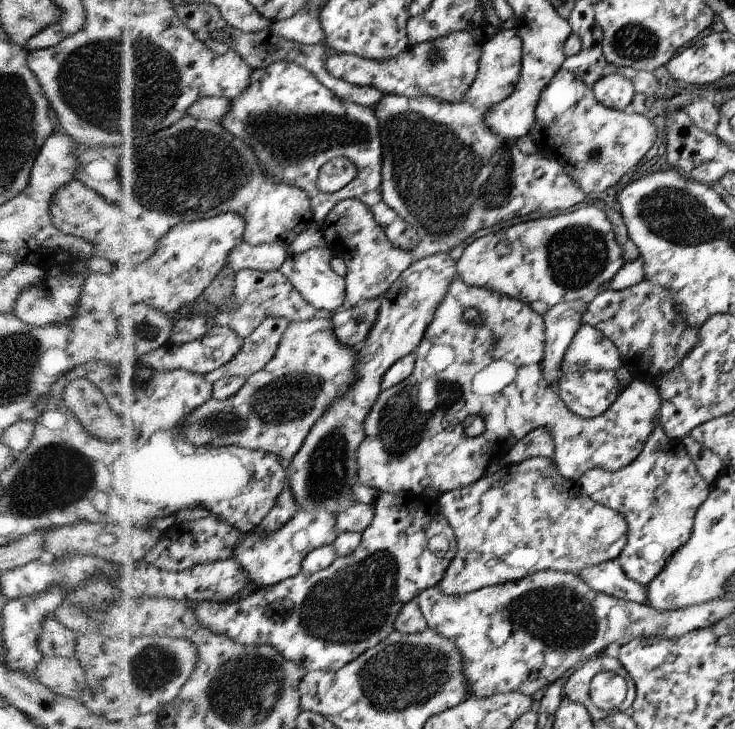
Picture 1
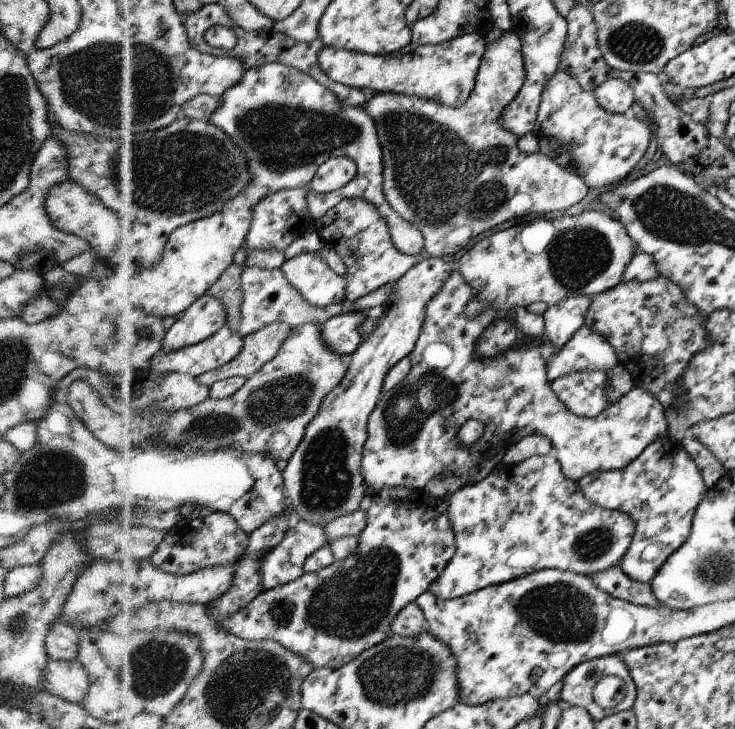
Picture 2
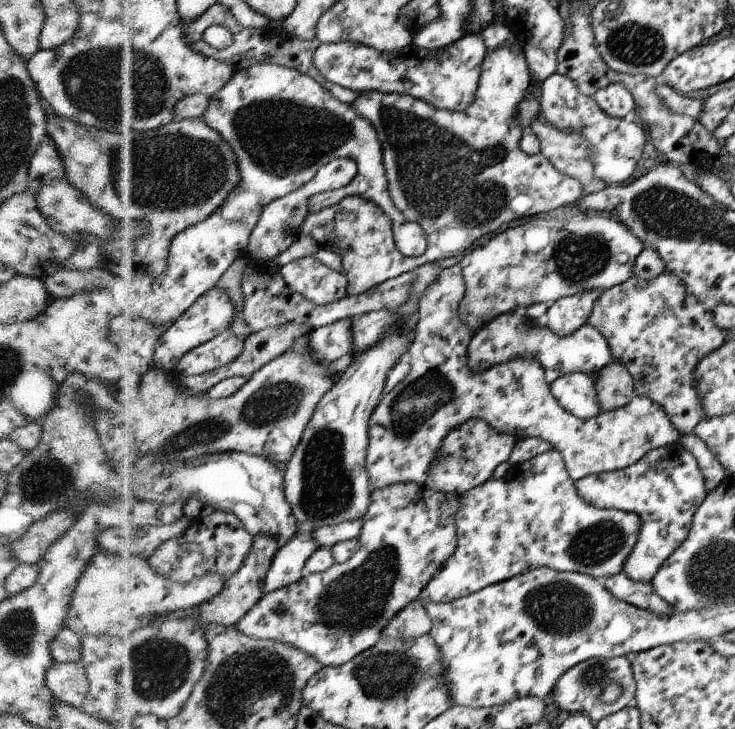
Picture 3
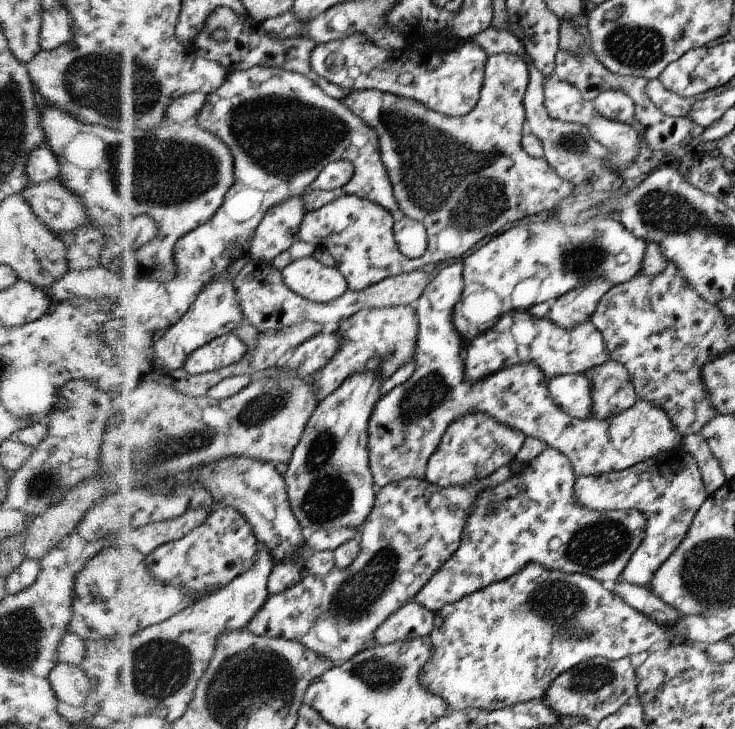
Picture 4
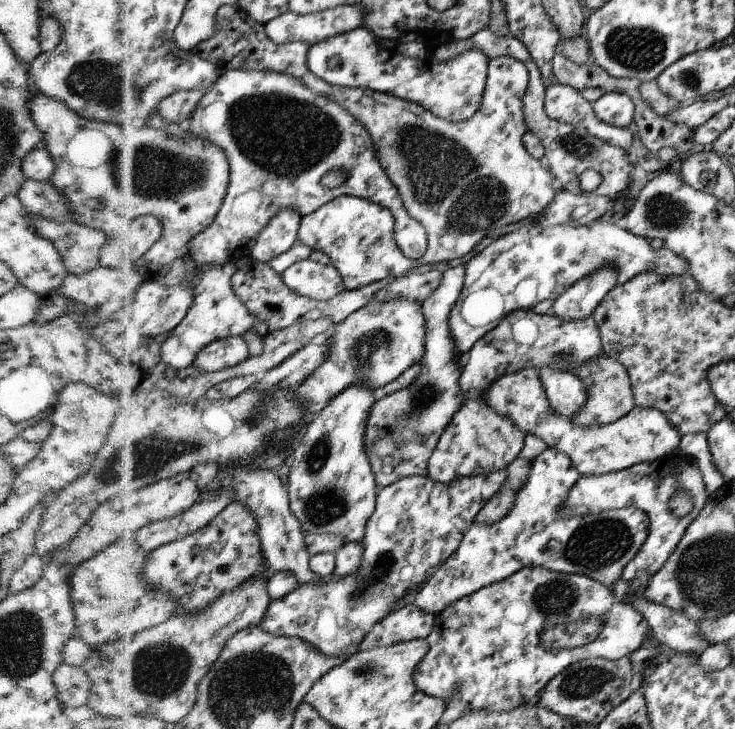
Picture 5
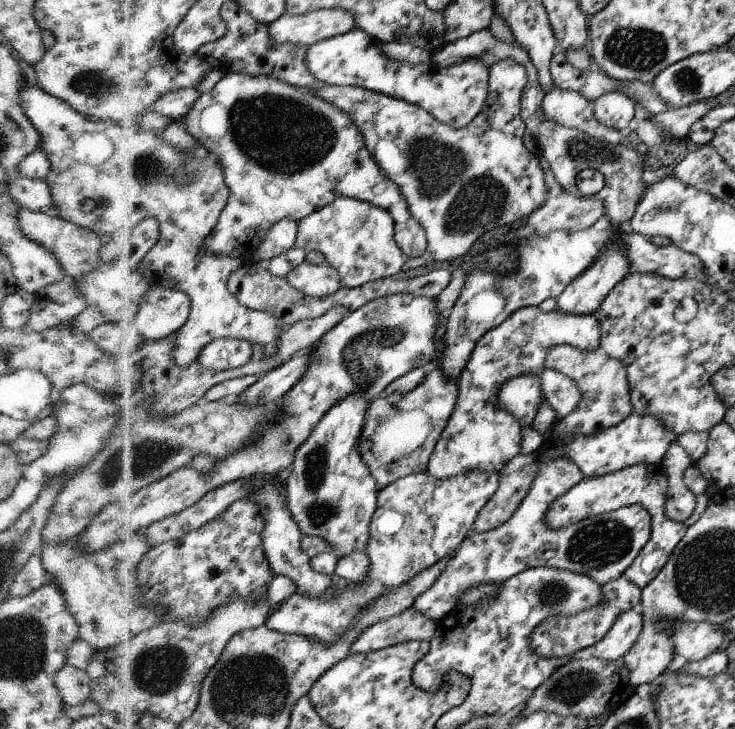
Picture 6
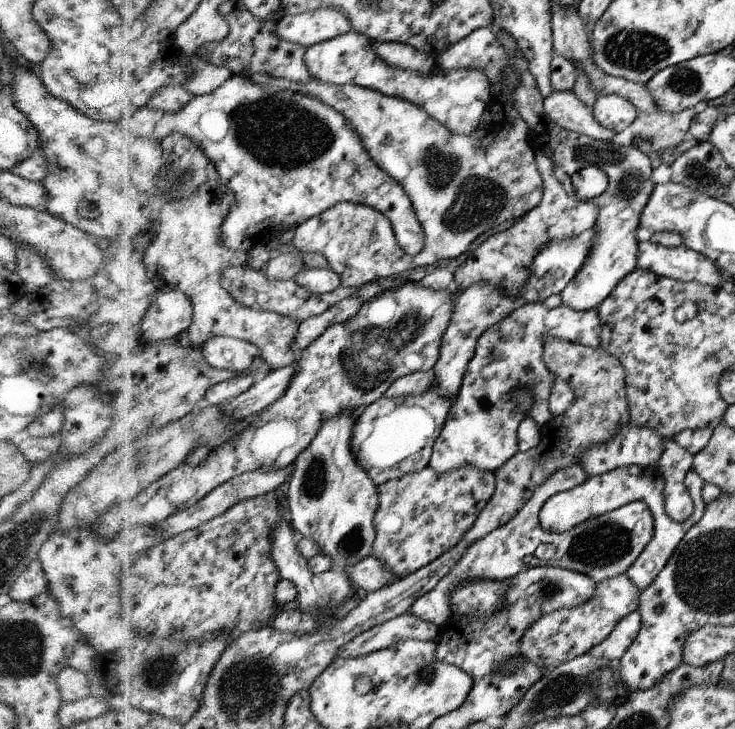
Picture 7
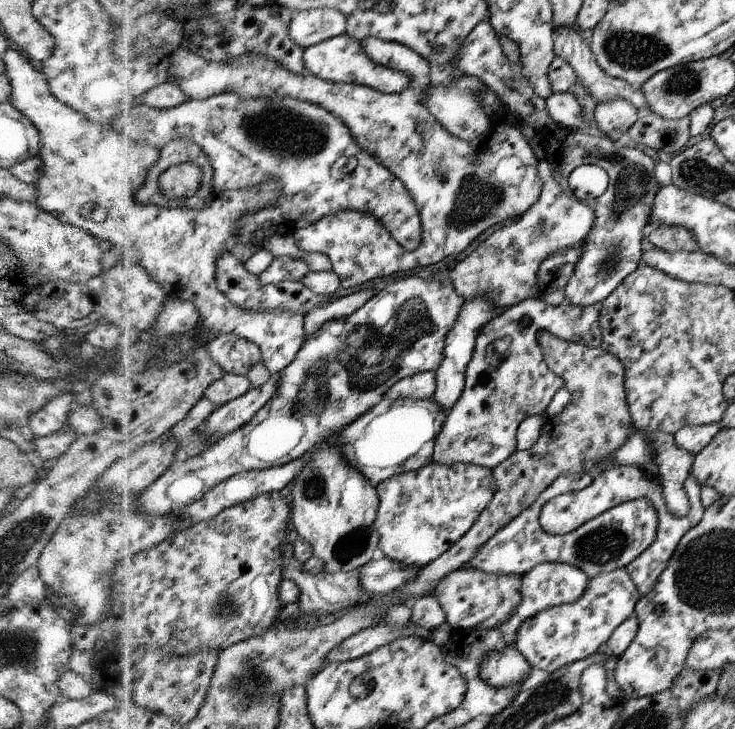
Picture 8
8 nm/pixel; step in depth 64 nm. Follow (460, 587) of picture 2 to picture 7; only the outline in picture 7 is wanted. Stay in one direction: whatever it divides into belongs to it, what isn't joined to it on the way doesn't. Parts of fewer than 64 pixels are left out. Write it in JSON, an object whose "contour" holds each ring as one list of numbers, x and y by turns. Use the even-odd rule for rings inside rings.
{"contour":[[579,464,555,470,549,478,545,478,545,482,537,486,532,498,521,506,512,521,499,526,480,541,473,542,457,565,453,566,452,571,445,574,436,587,429,590,424,597,413,602,409,613,416,615,423,622,431,622,435,627,442,626,451,617,450,595,458,586,477,579,501,582,537,566,567,568,585,574,595,582,608,581,617,574,625,573,625,570,640,557,644,547,652,541,655,525,647,504,639,501,625,504,596,518,589,518,567,532,553,533,540,526,541,510,548,499,580,486,586,478]]}

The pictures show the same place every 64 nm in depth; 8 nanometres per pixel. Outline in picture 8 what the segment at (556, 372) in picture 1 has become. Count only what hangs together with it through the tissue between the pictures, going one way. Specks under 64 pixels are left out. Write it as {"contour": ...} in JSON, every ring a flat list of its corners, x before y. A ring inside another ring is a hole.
{"contour":[[487,19,482,20,467,34,466,40,463,40,461,48,457,50,455,58,449,62,455,66,455,70,465,75,473,75,483,80,485,87,493,86,498,97,504,102,510,111,518,114,520,122,526,123,533,128,534,133,539,137,542,148,545,152,549,168,552,168,552,176,561,186,561,190,567,191,568,176,571,170,577,168,580,164,593,164,602,168,607,176,608,183,603,194,597,198,593,198,584,202,585,206,589,205,594,212,594,221,592,229,584,236,582,253,580,261,576,264,576,270,569,278,568,284,565,285,563,296,566,303,573,306,591,306,604,301,616,289,616,286,624,280,628,274,631,274,639,264,639,256,641,256,641,238,643,238,643,226,647,224,647,216,652,212,652,204,659,186,657,180,653,176,653,160,649,156,645,156,641,150,635,148,637,144,643,144,651,150,657,152,679,152,682,144,689,137,688,134,688,116,677,119,659,118,656,114,648,110,640,110,637,120,629,126,629,128,619,136,616,142,608,139,603,134,591,134,588,131,575,130,557,125,547,114,544,99,536,94,531,86,531,82,521,74,521,62,510,63,505,55,501,53,501,47,497,41,498,34,495,34]]}

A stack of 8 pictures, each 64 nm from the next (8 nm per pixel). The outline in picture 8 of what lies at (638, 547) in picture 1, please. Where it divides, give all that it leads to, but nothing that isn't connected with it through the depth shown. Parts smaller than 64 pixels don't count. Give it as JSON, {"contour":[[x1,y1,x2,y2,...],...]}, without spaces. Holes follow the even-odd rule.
{"contour":[[615,465,591,478,589,486,581,490,567,492,560,496,553,497,552,500,547,502,540,510,540,525,549,534,562,535,575,530,590,518,601,516,602,512,614,506,635,500,636,498,648,498,649,502,656,507,656,513,659,515,656,538,635,561,631,561,626,566,625,570,628,571,628,574,632,577,632,581,635,583,640,596,649,595,649,592,653,590,656,584,657,577,665,570,667,561,671,558,673,550,675,550,675,546,677,546,677,542,679,542,681,536,683,536,687,530,691,529,692,526,695,526,704,514,704,508,699,501,699,489,701,487,699,483,689,475,684,482,684,486,690,509,684,515,677,516,664,505,661,486,659,482,657,482,657,479,649,481,648,477,644,476,643,470,638,466]]}

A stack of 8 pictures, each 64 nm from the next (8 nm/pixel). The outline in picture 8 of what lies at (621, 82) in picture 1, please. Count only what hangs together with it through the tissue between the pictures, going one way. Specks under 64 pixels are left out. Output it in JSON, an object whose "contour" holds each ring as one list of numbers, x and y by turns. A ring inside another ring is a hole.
{"contour":[[619,98,599,102,593,110,596,130,613,142,637,120,638,115,639,111,632,104]]}

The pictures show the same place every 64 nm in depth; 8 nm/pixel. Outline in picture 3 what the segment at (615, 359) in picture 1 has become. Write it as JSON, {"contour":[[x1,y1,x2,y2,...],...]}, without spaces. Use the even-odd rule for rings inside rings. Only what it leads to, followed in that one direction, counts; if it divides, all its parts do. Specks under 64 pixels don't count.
{"contour":[[518,309,493,317,489,325,479,329,468,344,467,354,468,366,473,372,481,372,489,366,508,362,517,356,531,356,544,367,544,376,548,383,570,373,596,373,614,363,607,340,595,327,586,323,575,333,561,338,542,323,539,326,529,324,525,312]]}

